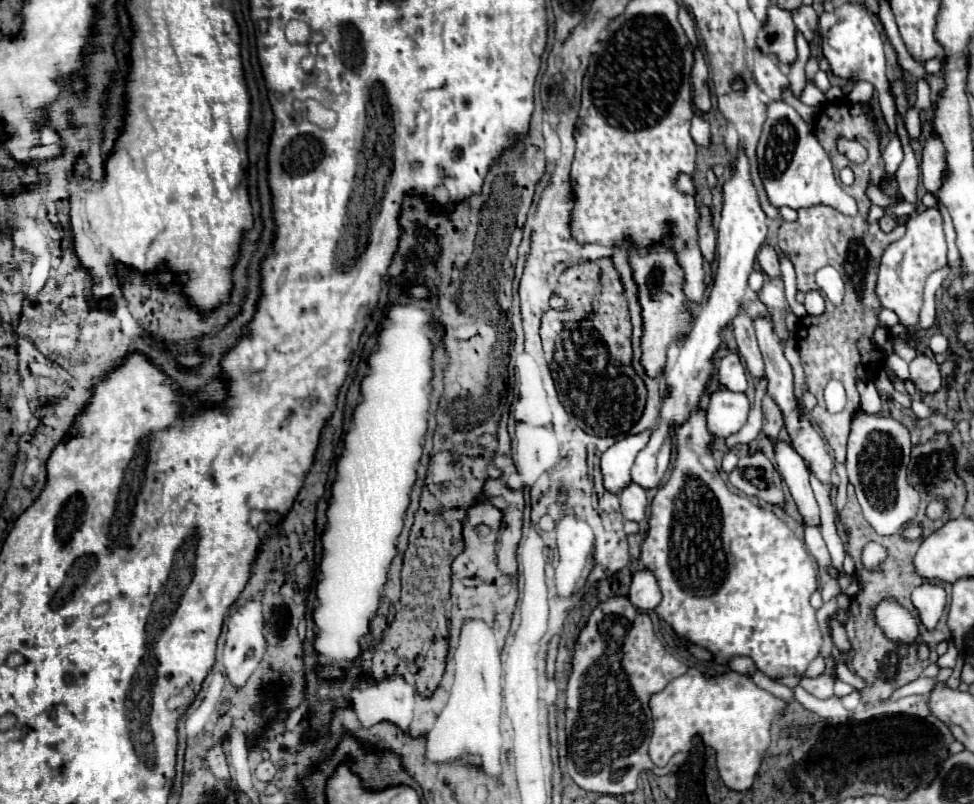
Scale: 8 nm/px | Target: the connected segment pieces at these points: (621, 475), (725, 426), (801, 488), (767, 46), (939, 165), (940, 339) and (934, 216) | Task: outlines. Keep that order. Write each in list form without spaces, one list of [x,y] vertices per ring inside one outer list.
[[[650,431],[624,437],[602,455],[602,473],[604,473],[604,485],[608,491],[620,493],[626,485],[632,483],[630,467],[638,451],[644,449],[644,443],[648,443],[648,435]]]
[[[728,389],[714,391],[706,409],[708,431],[716,439],[726,439],[732,433],[738,433],[746,423],[750,413],[750,401],[744,393],[734,393]]]
[[[774,441],[772,445],[776,451],[778,471],[788,485],[798,511],[804,517],[804,523],[820,525],[820,511],[810,487],[810,473],[804,467],[804,461],[800,459],[800,455],[796,455],[796,451],[792,451],[792,447],[788,447],[786,441]]]
[[[772,5],[768,7],[766,13],[766,21],[762,23],[754,45],[764,53],[764,55],[774,55],[784,67],[790,67],[796,61],[796,27],[792,21],[792,15],[788,15],[788,11],[780,11],[780,7]]]
[[[928,131],[926,135],[926,145],[924,145],[924,157],[922,157],[922,175],[924,175],[924,187],[930,193],[938,193],[946,163],[944,163],[944,145],[940,139]]]
[[[936,333],[936,335],[932,335],[932,337],[930,337],[928,347],[930,347],[930,351],[932,351],[932,353],[944,353],[944,351],[948,349],[948,339],[946,339],[944,335]]]
[[[936,209],[914,213],[906,219],[906,233],[902,239],[890,243],[882,255],[876,283],[876,297],[882,307],[894,311],[900,325],[906,329],[918,327],[920,309],[924,303],[924,281],[926,277],[946,265],[946,241],[942,231],[942,217]]]

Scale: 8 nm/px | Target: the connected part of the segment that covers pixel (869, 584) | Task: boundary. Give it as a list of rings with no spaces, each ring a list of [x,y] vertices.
[[[902,537],[902,553],[888,553],[888,557],[884,559],[882,563],[882,571],[880,573],[870,573],[866,571],[866,567],[862,565],[862,553],[850,553],[852,559],[856,561],[856,569],[860,573],[860,581],[862,581],[862,589],[856,597],[852,597],[852,603],[850,603],[850,619],[846,623],[846,633],[850,637],[850,643],[852,643],[852,649],[854,649],[854,657],[852,657],[852,667],[854,671],[864,677],[868,681],[868,687],[862,691],[862,703],[876,703],[876,701],[884,701],[892,695],[894,689],[914,681],[920,677],[920,673],[924,671],[926,665],[934,663],[938,659],[938,655],[934,653],[936,645],[940,641],[948,641],[948,625],[946,621],[940,621],[938,627],[934,629],[934,633],[924,633],[924,639],[922,639],[922,633],[916,641],[924,641],[930,645],[930,659],[926,661],[920,661],[916,657],[916,647],[914,645],[902,645],[900,641],[892,641],[884,635],[884,631],[876,625],[874,621],[874,607],[884,601],[884,599],[896,599],[902,607],[906,607],[908,611],[912,611],[912,603],[910,603],[910,593],[914,587],[918,587],[920,583],[924,583],[924,579],[914,571],[914,555],[920,547],[922,539],[918,541],[910,541],[910,539],[904,539]]]

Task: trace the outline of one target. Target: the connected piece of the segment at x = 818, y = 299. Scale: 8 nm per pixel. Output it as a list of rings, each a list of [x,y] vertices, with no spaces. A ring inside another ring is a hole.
[[[811,290],[805,294],[804,305],[808,315],[818,316],[825,311],[825,301],[818,290]]]

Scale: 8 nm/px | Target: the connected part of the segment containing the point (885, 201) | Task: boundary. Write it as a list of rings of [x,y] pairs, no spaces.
[[[874,183],[868,185],[866,195],[868,195],[868,199],[870,199],[872,205],[880,205],[880,207],[894,207],[894,205],[896,205],[892,199],[888,199],[886,195],[882,195],[882,191],[880,191]]]

